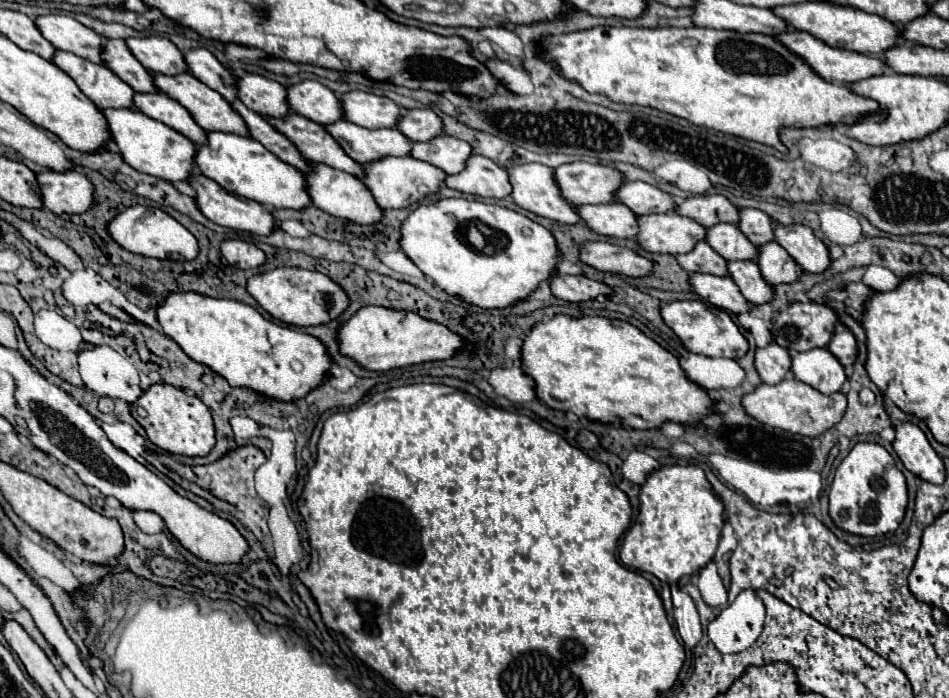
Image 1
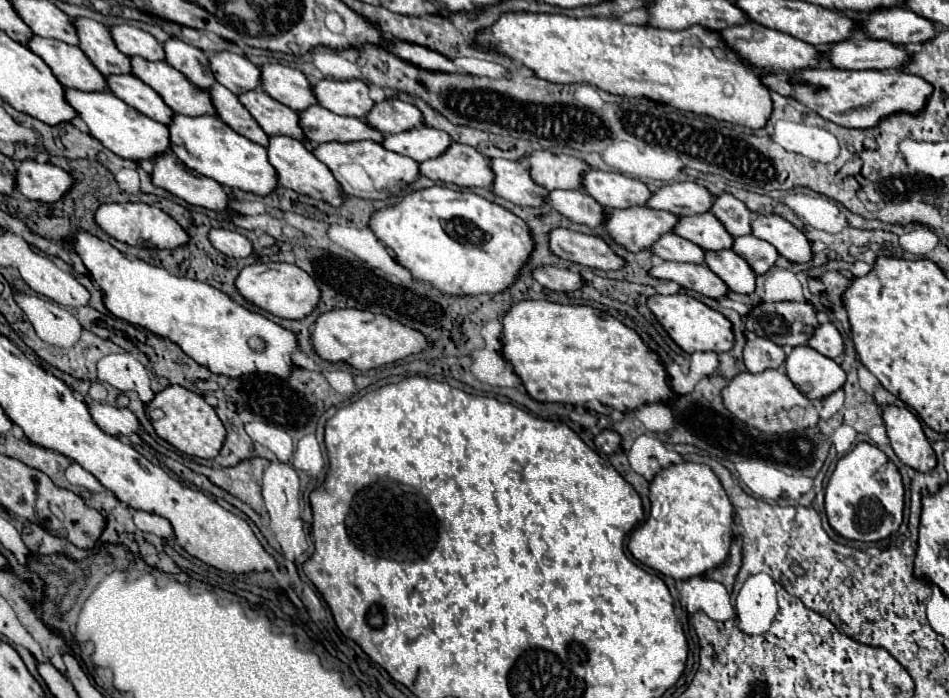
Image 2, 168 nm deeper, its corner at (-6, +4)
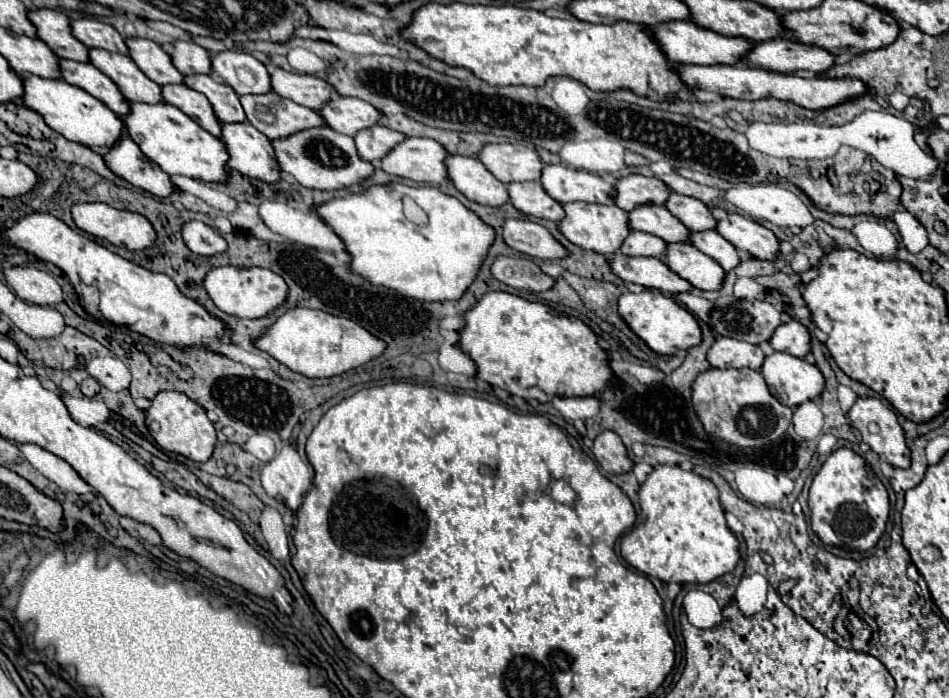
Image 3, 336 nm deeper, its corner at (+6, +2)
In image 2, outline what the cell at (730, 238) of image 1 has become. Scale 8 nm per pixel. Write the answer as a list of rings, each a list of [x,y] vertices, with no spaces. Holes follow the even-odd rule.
[[[710,213],[680,217],[674,233],[690,239],[706,251],[722,251],[734,247],[734,235],[730,235],[726,227],[722,227],[722,223],[718,223],[718,219],[714,219]]]

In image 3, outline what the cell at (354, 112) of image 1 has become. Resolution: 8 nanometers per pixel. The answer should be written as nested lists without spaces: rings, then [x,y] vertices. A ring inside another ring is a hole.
[[[268,67],[268,73],[274,93],[314,111],[320,109],[334,95],[334,89],[324,79],[318,79],[314,75],[288,73],[282,67]]]

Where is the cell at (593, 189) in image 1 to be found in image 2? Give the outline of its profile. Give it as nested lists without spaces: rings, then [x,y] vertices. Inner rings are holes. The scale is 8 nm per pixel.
[[[534,151],[524,157],[530,163],[530,173],[536,183],[554,189],[582,189],[582,171],[590,171],[590,165],[572,155],[554,155],[550,151]]]

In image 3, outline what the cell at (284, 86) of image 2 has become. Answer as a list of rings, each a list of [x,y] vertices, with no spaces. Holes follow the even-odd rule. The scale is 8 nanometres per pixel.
[[[220,51],[210,55],[210,69],[216,73],[226,85],[230,85],[238,95],[246,93],[268,93],[270,75],[268,69],[244,51]]]

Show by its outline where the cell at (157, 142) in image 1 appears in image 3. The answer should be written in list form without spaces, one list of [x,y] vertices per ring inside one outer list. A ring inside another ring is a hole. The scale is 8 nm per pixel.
[[[22,75],[22,83],[24,83],[22,95],[24,107],[36,111],[46,121],[46,125],[64,135],[68,141],[96,147],[112,147],[118,141],[118,137],[124,135],[120,117],[114,111],[106,109],[102,101],[88,95],[84,89],[74,87],[64,79],[42,79],[34,75]]]

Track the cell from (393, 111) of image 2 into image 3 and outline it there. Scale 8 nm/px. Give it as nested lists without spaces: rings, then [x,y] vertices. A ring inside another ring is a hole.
[[[332,97],[318,109],[318,115],[328,127],[338,133],[354,135],[364,127],[376,125],[382,119],[382,113],[370,103],[356,97]]]

